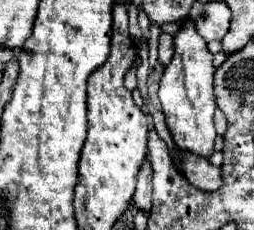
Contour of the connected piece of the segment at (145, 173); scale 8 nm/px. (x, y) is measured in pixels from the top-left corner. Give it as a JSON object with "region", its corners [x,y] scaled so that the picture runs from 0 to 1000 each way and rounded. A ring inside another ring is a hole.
{"region":[[[571,691],[547,735],[547,761],[539,761],[539,822],[524,848],[524,883],[571,917],[594,909],[594,830],[602,830],[594,770],[602,770],[602,735],[587,726],[587,691]]]}

